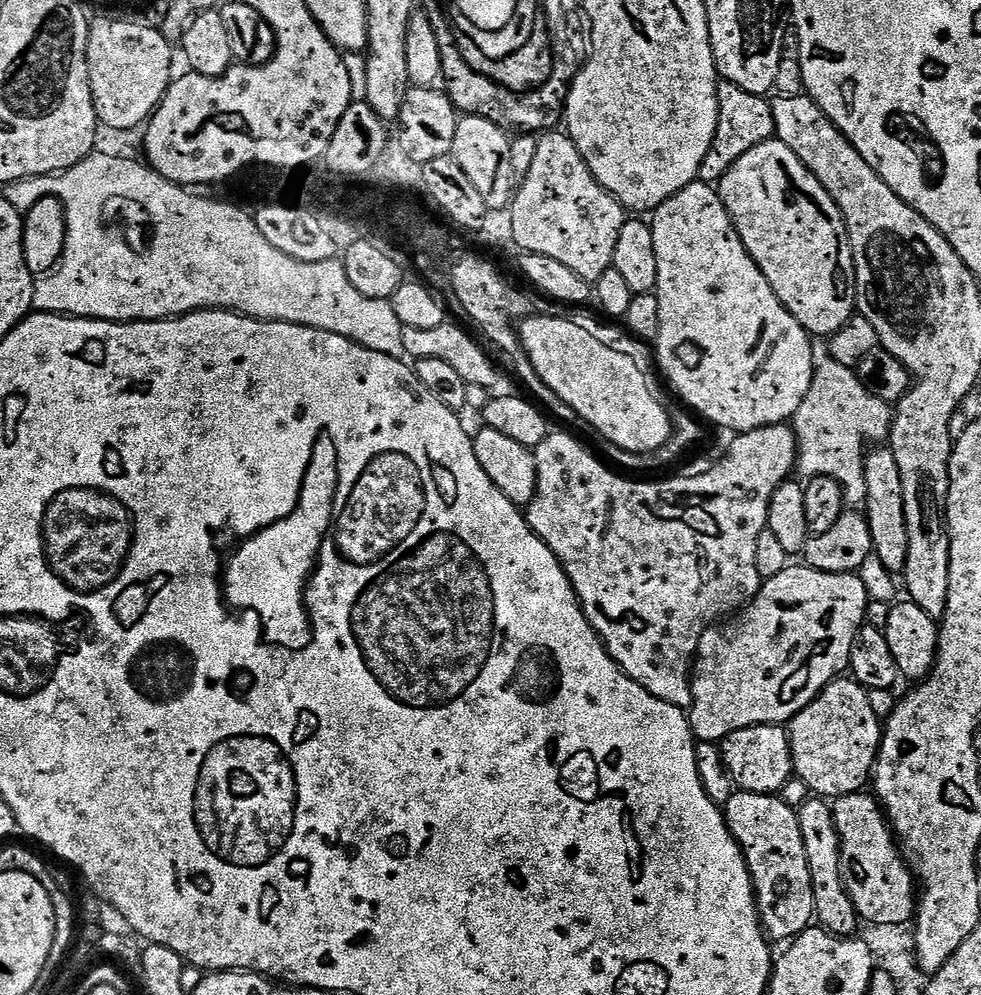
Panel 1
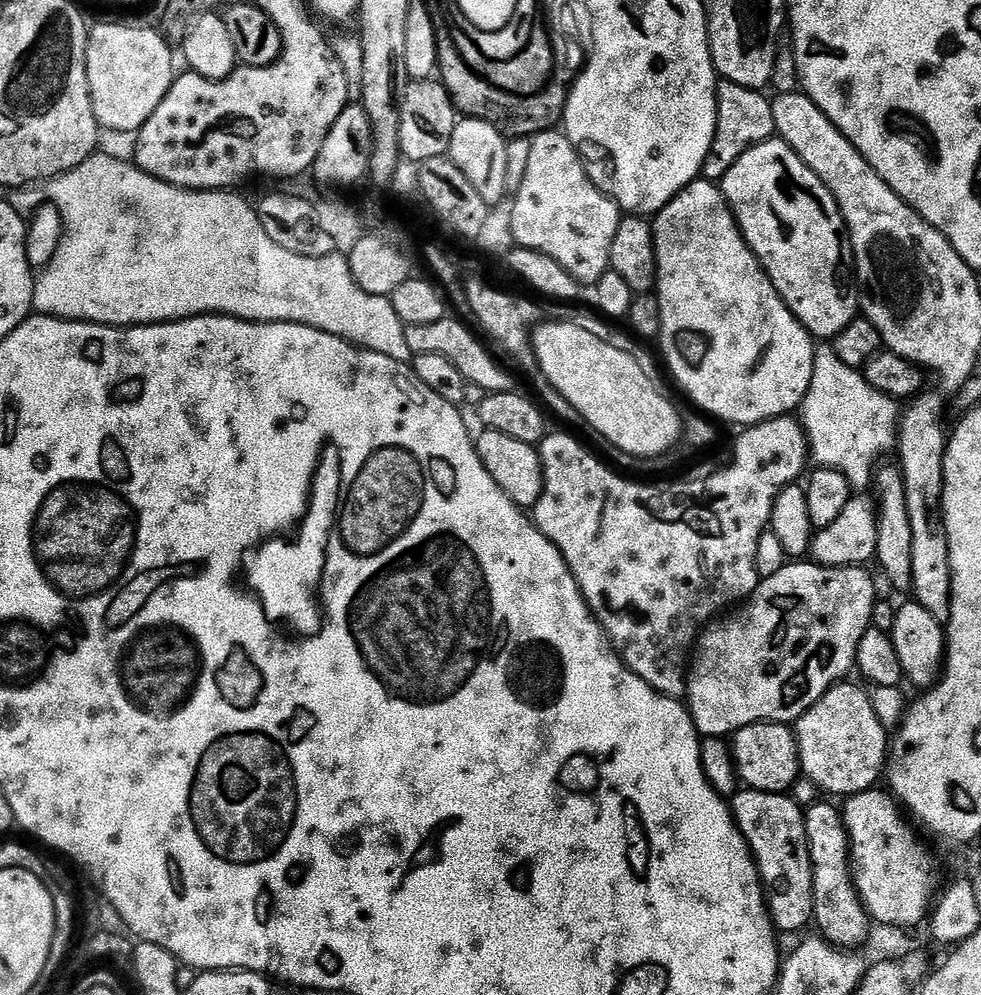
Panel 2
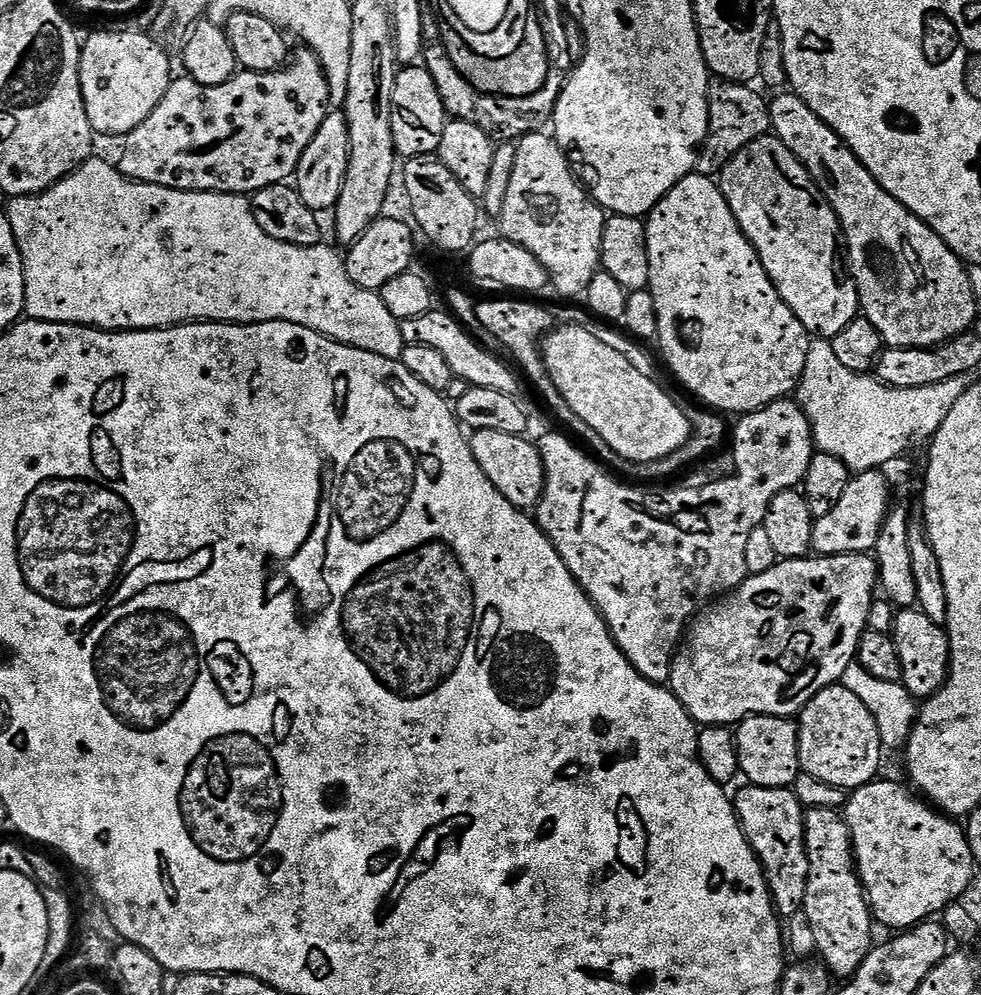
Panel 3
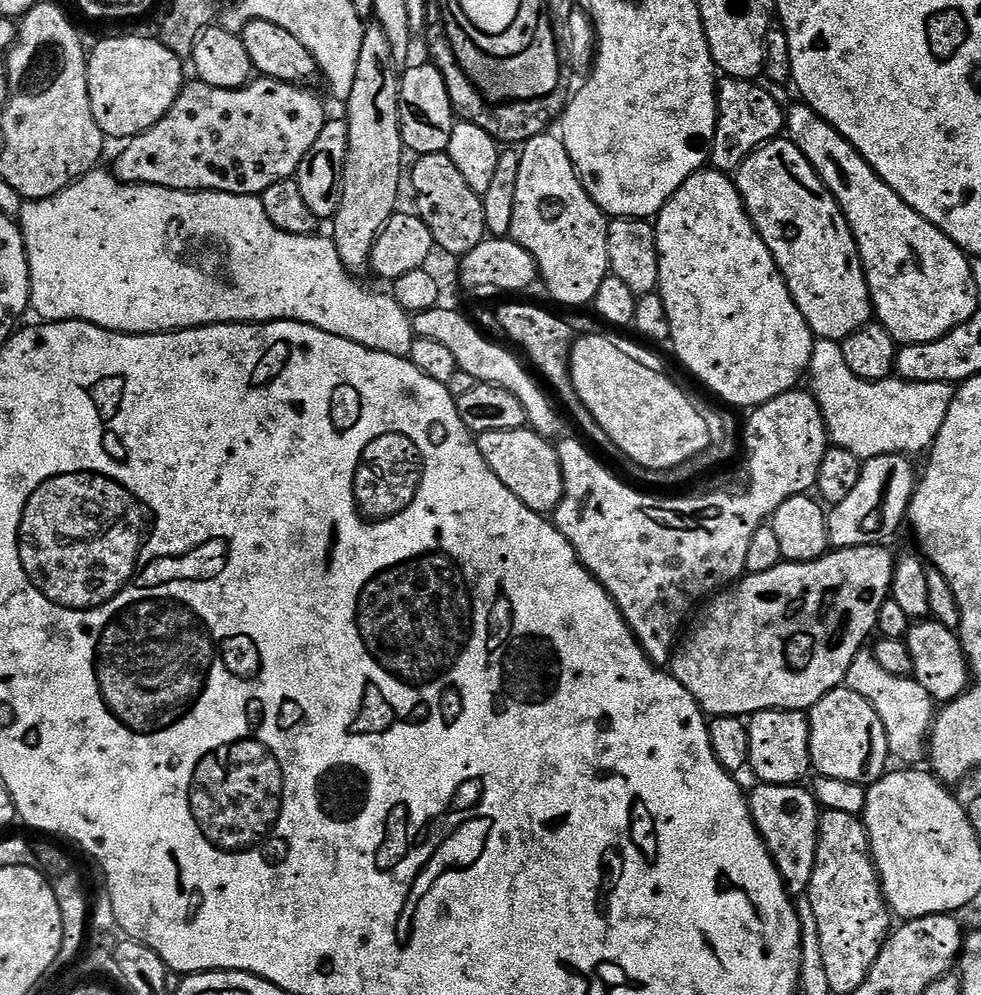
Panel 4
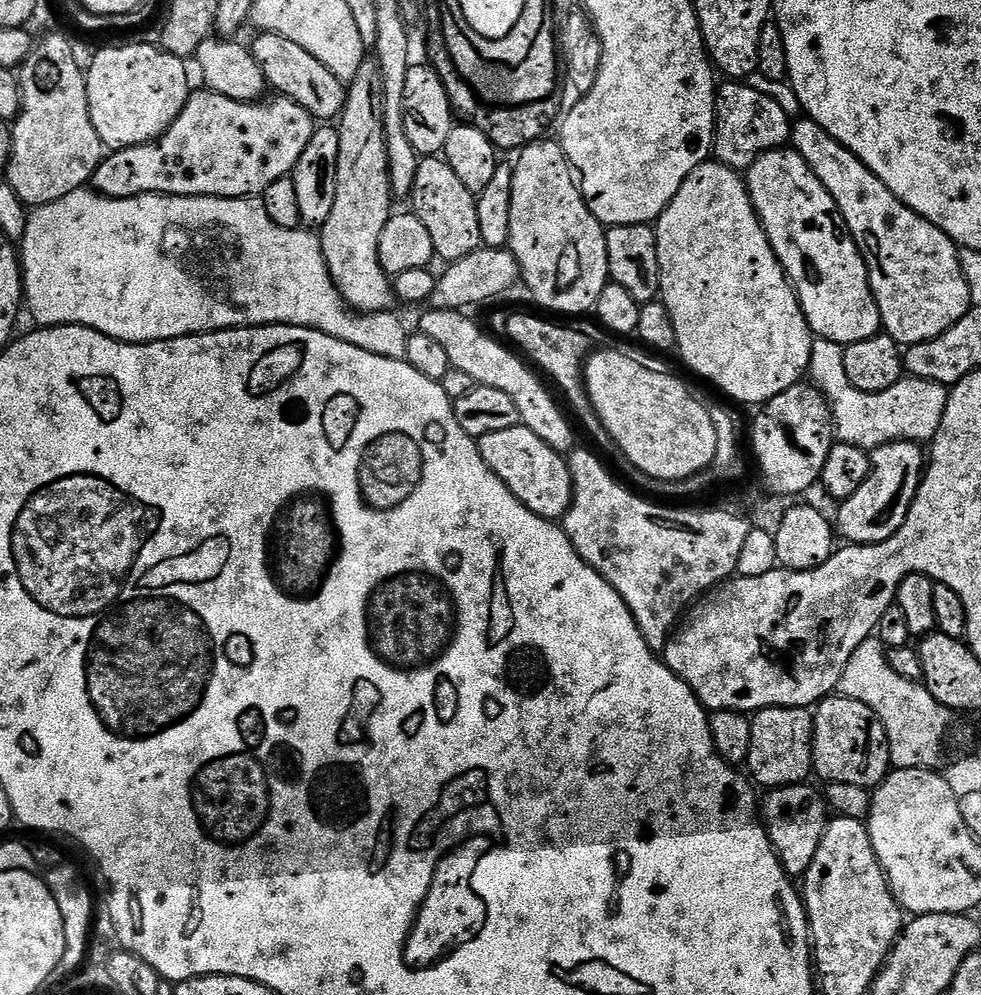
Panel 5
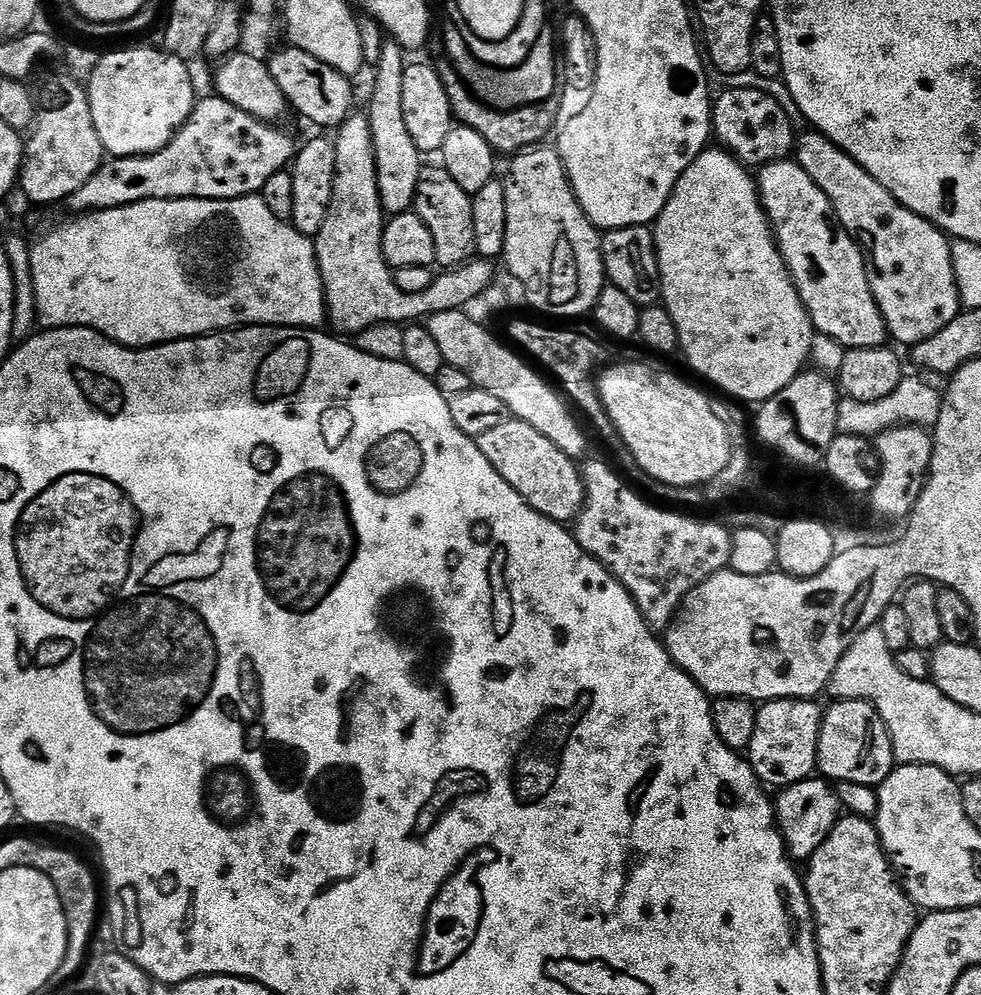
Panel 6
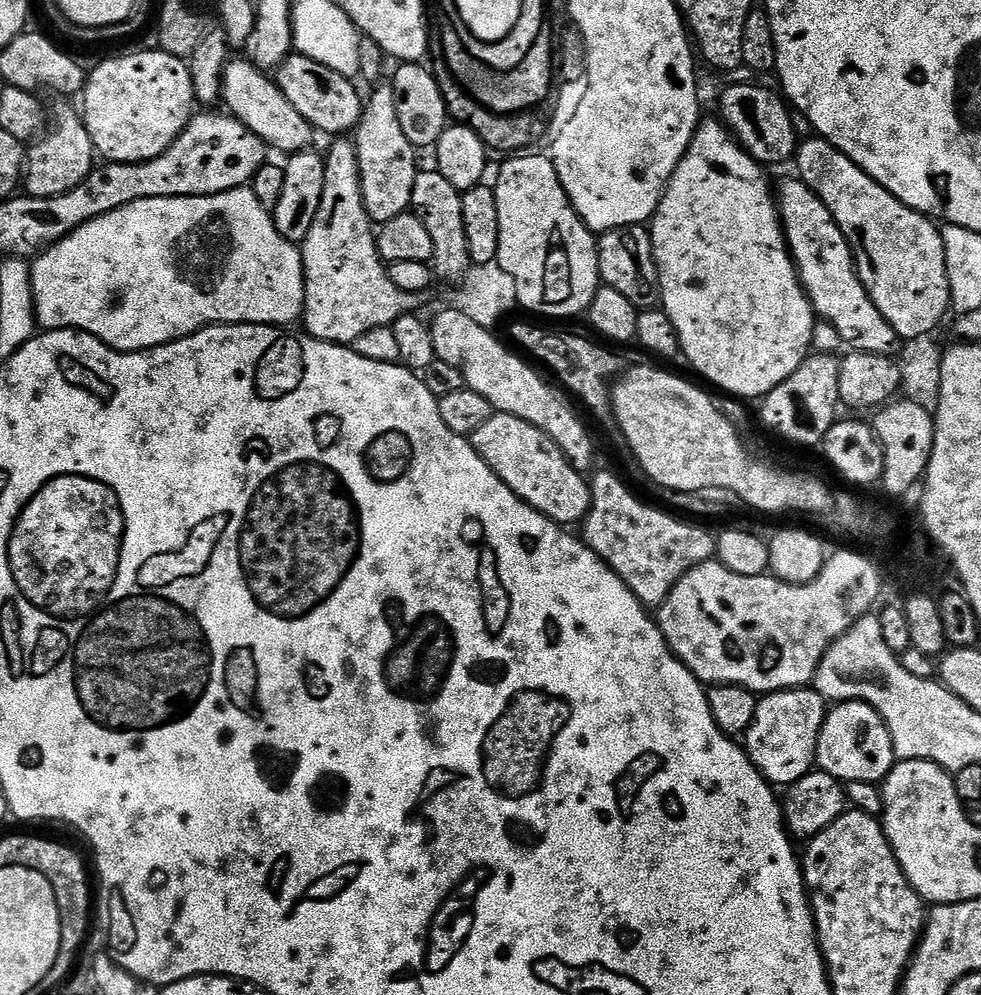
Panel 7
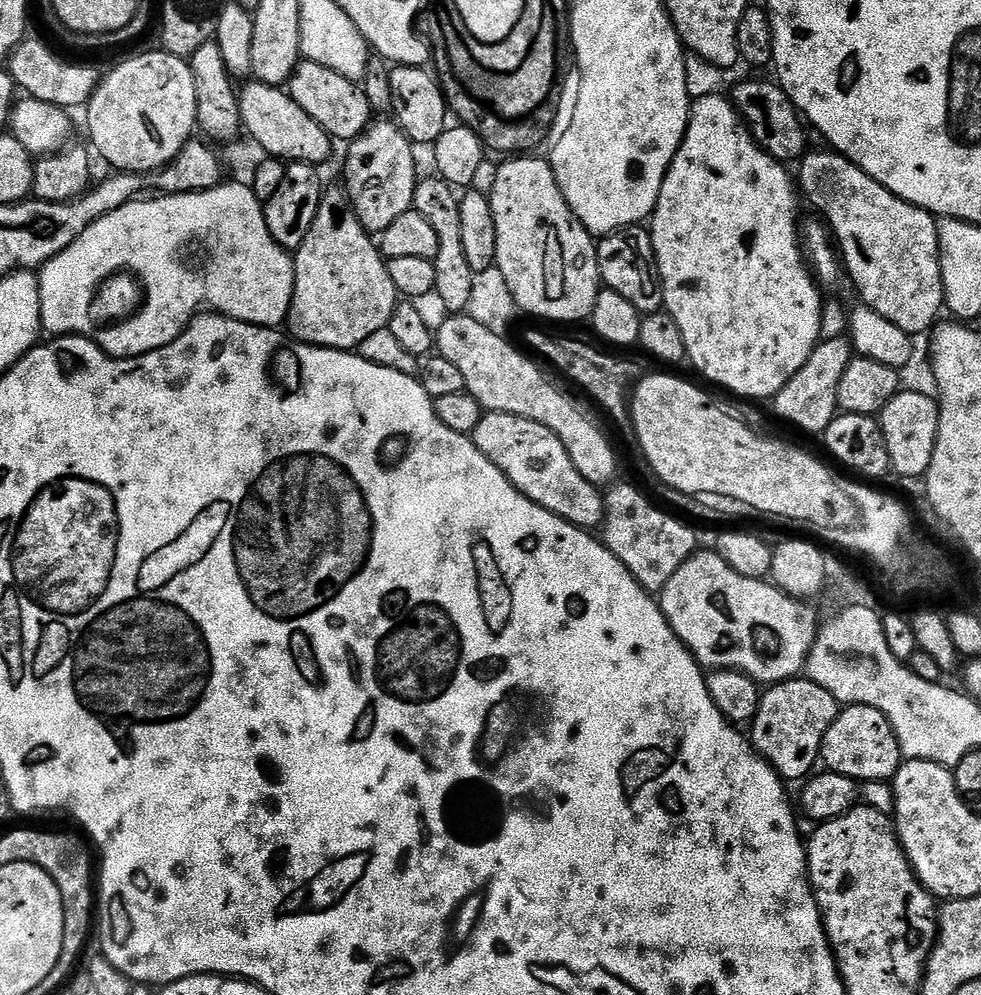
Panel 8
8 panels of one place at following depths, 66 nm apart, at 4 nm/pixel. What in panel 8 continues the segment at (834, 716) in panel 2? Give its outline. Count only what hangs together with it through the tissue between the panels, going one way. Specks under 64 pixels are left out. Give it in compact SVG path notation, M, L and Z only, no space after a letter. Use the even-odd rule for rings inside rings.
M861 704L845 707L830 730L826 730L820 760L827 771L849 776L857 782L891 781L902 763L900 743L888 719L878 710Z

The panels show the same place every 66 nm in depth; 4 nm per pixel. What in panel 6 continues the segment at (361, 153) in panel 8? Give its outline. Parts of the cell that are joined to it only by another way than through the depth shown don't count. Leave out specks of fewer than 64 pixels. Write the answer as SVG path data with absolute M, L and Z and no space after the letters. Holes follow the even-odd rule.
M384 43L382 58L374 66L376 81L372 84L372 101L366 109L376 151L380 203L384 205L385 213L389 217L409 211L413 207L422 167L422 153L418 146L414 146L414 138L410 138L410 130L406 130L406 118L402 114L402 74L406 67L404 56L405 49L399 44Z

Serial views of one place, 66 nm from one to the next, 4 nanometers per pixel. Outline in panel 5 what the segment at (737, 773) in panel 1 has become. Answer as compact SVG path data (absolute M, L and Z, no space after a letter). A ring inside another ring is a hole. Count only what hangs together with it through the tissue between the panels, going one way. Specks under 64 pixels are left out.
M763 708L751 717L750 754L746 768L752 771L751 779L757 785L765 784L765 789L787 788L790 784L802 784L809 779L812 767L812 721L813 713L807 708Z

